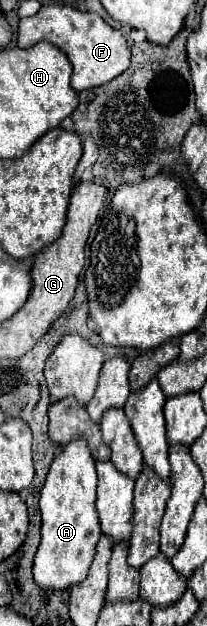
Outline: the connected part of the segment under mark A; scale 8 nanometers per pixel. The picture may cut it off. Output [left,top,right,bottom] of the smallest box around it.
[33,439,101,591]

